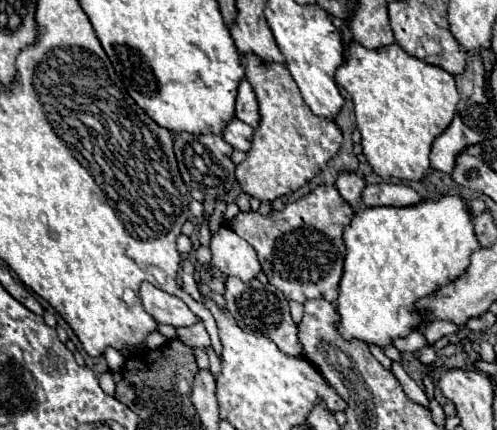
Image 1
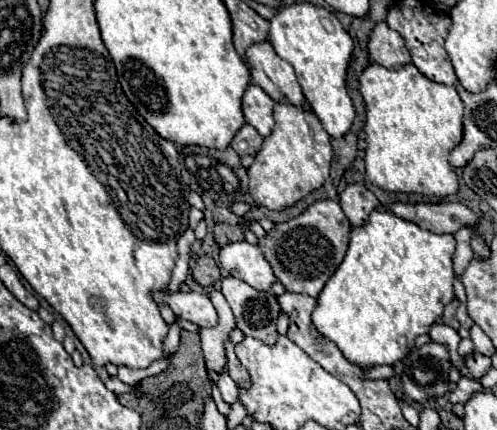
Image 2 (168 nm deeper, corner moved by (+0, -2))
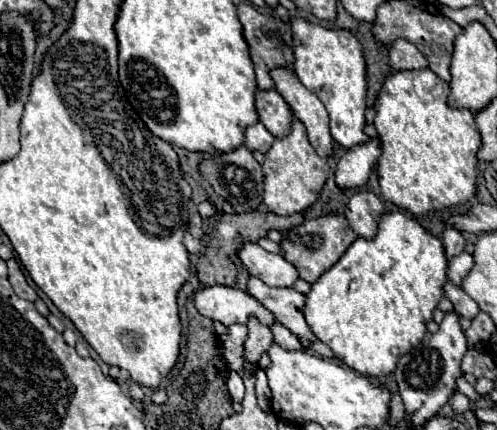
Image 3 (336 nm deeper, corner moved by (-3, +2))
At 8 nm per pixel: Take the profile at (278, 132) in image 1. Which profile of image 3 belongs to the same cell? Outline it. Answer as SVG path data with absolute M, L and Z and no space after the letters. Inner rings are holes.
M293 120L291 132L285 138L277 138L271 150L265 154L263 174L265 174L265 194L263 194L265 206L279 216L291 216L297 212L307 212L317 202L321 188L329 178L329 164L327 160L319 158L315 148L309 144L305 126L299 120Z

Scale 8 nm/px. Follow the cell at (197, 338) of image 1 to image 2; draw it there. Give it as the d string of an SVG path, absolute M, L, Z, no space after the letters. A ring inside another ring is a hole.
M210 290L208 298L212 300L216 312L218 312L218 324L210 330L202 330L200 334L200 344L202 344L202 352L204 352L204 360L208 370L216 370L222 372L226 366L224 360L224 340L228 338L230 330L236 326L232 310L224 298L224 294L220 290Z

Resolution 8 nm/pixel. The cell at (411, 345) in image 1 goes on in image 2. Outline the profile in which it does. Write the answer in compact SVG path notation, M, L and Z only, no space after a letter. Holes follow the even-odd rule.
M436 323L431 327L429 336L433 342L443 344L447 347L450 353L450 362L459 370L462 357L458 354L457 349L461 337L457 331L449 326L442 325L442 323Z

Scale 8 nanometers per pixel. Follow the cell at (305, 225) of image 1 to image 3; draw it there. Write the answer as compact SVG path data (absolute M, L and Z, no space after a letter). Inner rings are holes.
M319 216L315 220L291 228L289 234L283 238L281 246L285 250L285 258L297 268L299 278L313 284L323 272L327 272L343 256L343 252L353 244L355 238L357 236L351 230L345 216ZM347 232L349 232L349 244L347 244Z

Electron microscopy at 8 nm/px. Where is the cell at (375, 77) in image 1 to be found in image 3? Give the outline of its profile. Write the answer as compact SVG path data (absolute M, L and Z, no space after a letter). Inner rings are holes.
M429 68L423 70L403 70L391 74L375 102L377 116L375 128L381 140L381 158L377 162L377 174L383 198L399 208L409 210L415 216L425 216L429 212L439 212L451 206L465 204L477 192L477 150L481 144L479 130L475 126L473 114L469 110L453 110L447 106L449 84L441 80Z

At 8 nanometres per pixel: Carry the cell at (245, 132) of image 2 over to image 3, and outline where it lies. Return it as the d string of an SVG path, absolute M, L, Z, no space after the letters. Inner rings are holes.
M257 122L255 126L249 126L245 132L245 146L249 150L259 150L265 154L273 142L275 142L273 134L261 122Z

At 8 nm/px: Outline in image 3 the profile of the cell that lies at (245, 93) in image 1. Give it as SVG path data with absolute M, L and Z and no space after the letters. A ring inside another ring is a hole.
M259 90L255 96L255 106L261 124L275 136L287 136L291 132L291 120L293 112L289 104L283 100L283 96L277 90Z

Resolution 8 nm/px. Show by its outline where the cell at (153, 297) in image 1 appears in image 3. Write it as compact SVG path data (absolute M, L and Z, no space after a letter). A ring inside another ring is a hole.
M219 284L199 290L195 294L195 306L203 316L211 320L219 320L225 326L247 324L251 316L255 316L265 326L277 322L275 316L247 290L237 290Z

